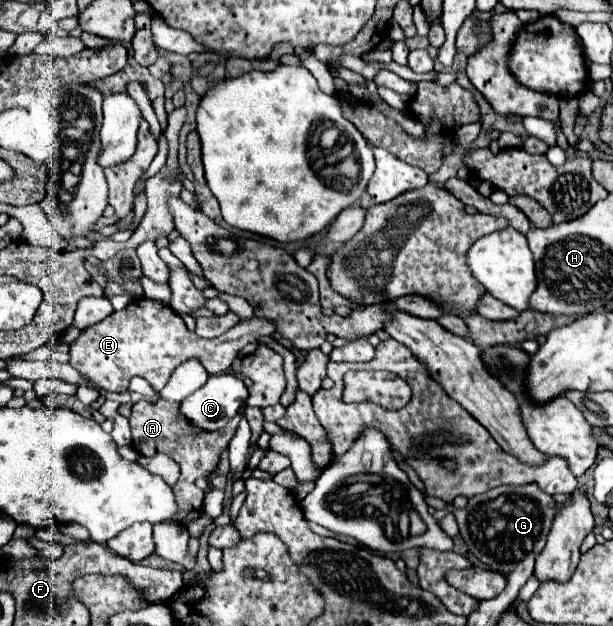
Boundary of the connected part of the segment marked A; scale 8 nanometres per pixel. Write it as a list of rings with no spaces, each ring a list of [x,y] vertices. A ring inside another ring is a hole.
[[[158,399],[156,403],[138,401],[132,407],[132,415],[128,421],[130,421],[130,429],[132,429],[134,449],[140,455],[164,453],[170,459],[174,459],[182,469],[178,483],[172,487],[174,495],[176,495],[176,503],[178,503],[178,515],[176,515],[176,519],[172,519],[172,523],[188,525],[194,517],[198,517],[202,513],[204,491],[198,489],[194,485],[194,481],[198,477],[208,477],[210,473],[216,471],[216,467],[220,463],[220,455],[226,451],[230,439],[234,437],[234,431],[236,431],[241,418],[242,416],[238,413],[221,430],[214,431],[214,433],[204,433],[204,431],[198,431],[194,425],[190,425],[180,415],[176,401],[166,401],[166,399]]]

